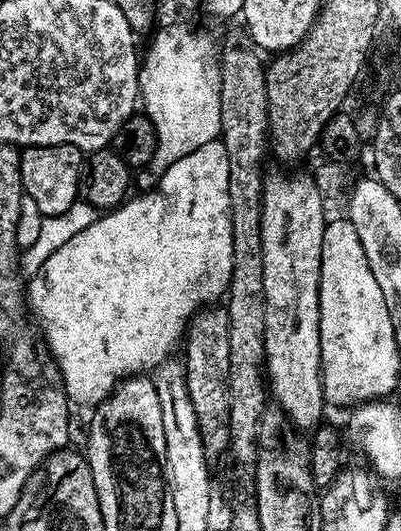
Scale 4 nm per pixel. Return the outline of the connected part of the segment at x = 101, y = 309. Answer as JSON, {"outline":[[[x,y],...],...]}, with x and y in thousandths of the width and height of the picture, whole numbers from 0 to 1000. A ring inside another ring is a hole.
{"outline":[[[554,264],[511,269],[511,277],[491,277],[491,284],[471,284],[461,299],[441,299],[421,322],[397,335],[382,362],[357,360],[307,380],[294,394],[279,394],[239,407],[237,418],[212,435],[182,443],[172,458],[162,458],[145,473],[132,473],[112,495],[77,520],[62,537],[67,580],[97,603],[95,625],[107,625],[105,640],[130,680],[147,689],[157,710],[157,734],[190,765],[234,766],[264,755],[269,744],[309,710],[354,704],[384,697],[429,670],[426,665],[459,640],[469,606],[496,584],[514,576],[534,576],[564,554],[576,537],[581,510],[581,435],[571,405],[571,292],[561,292]]]}

